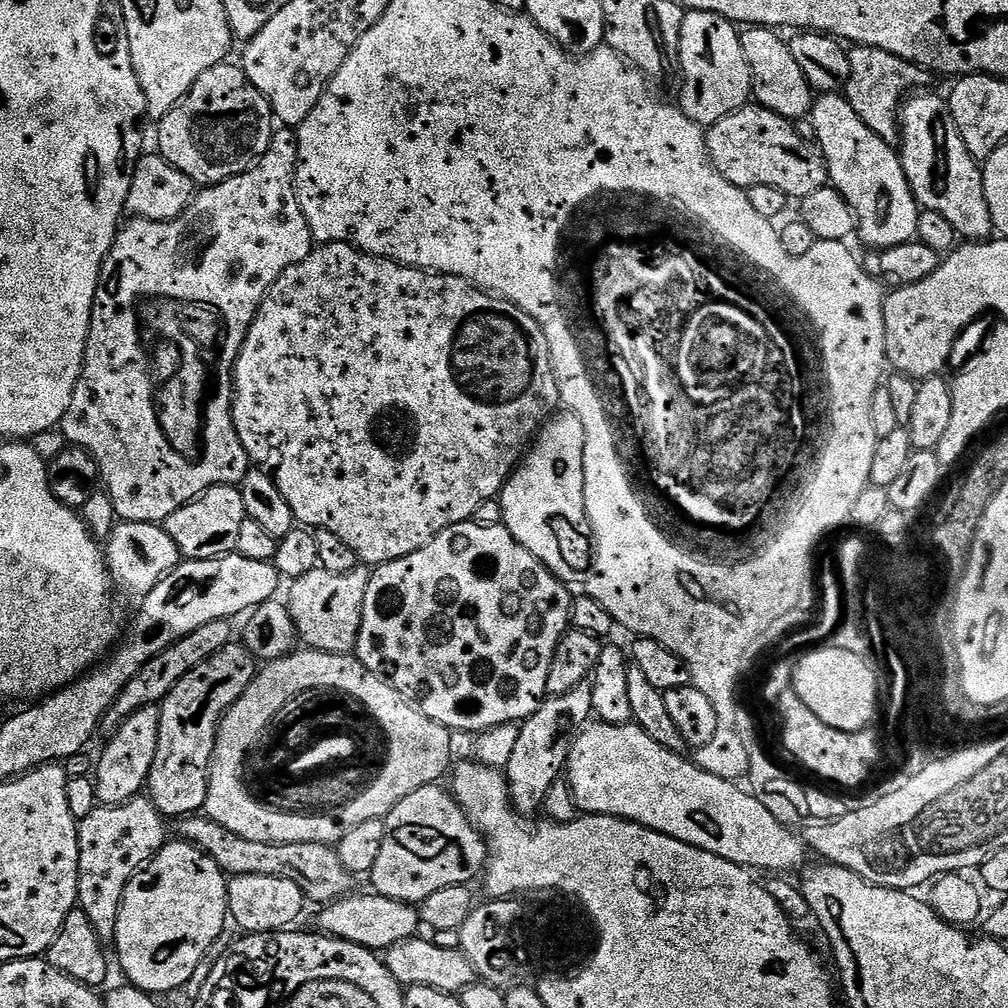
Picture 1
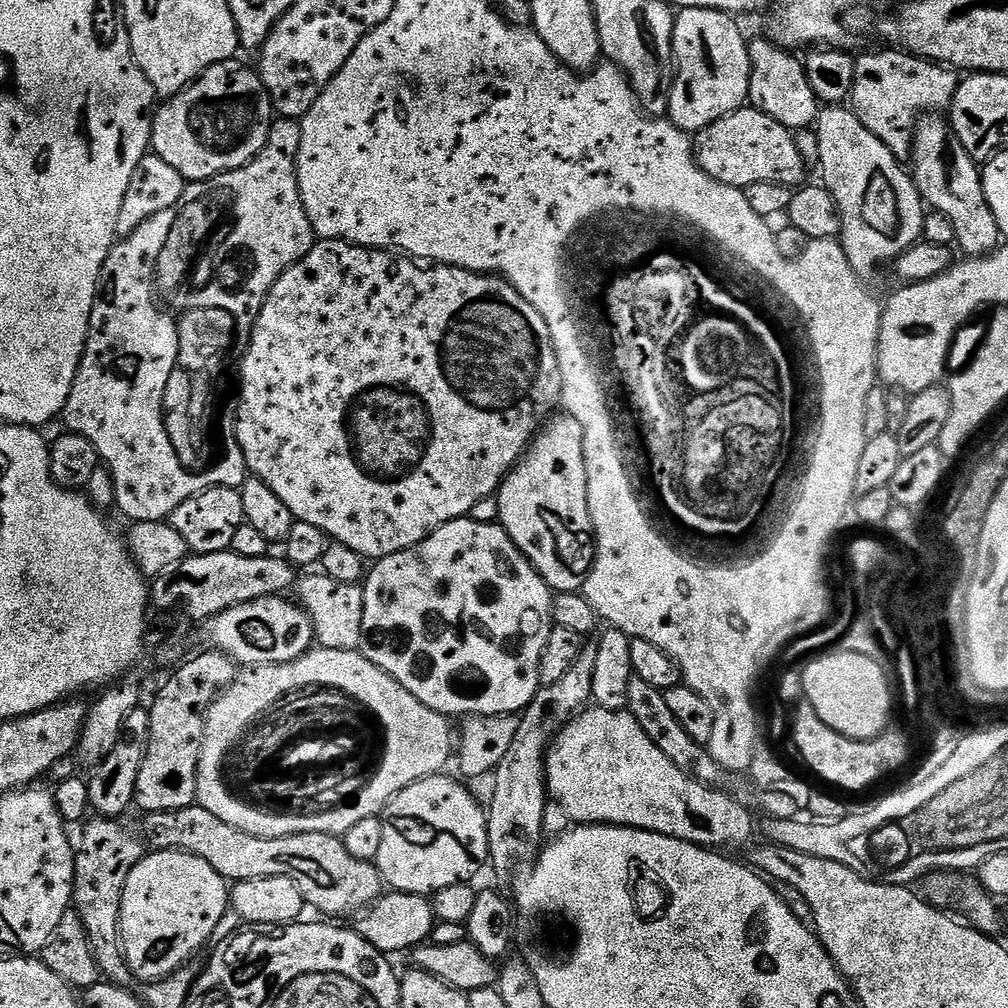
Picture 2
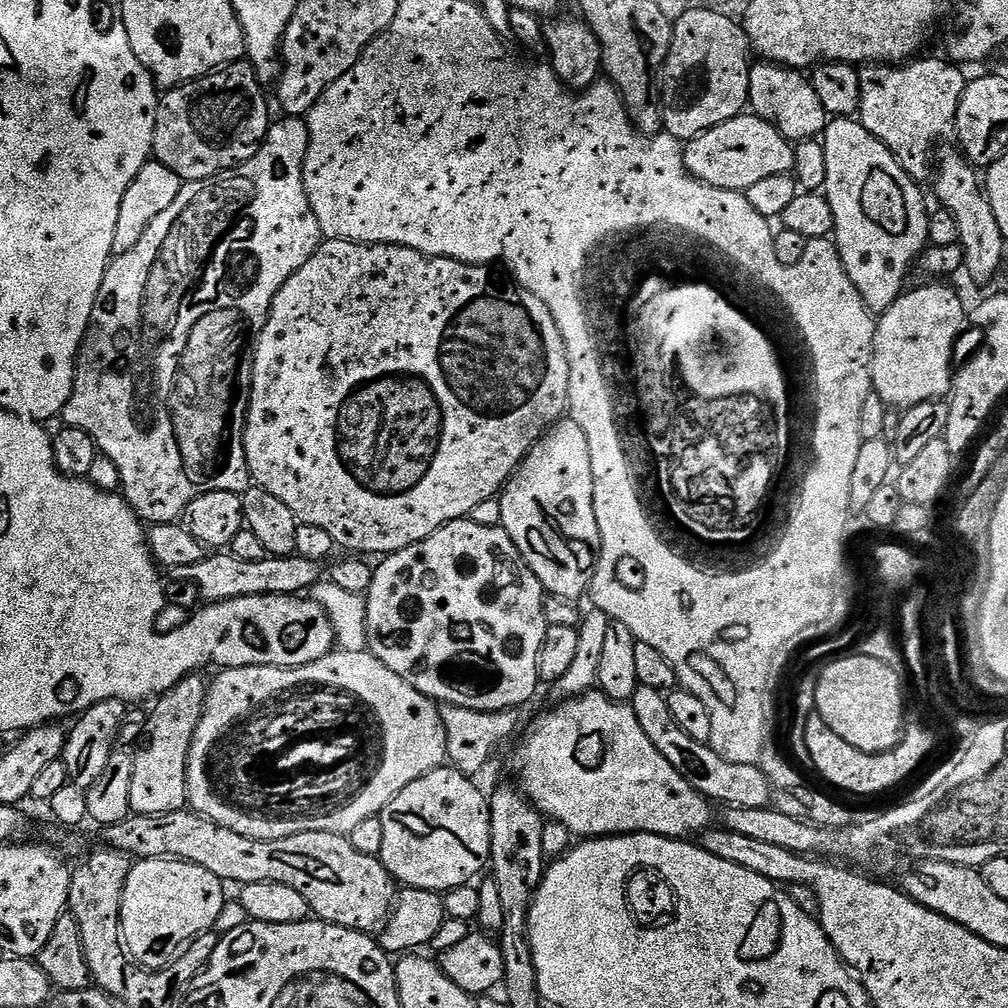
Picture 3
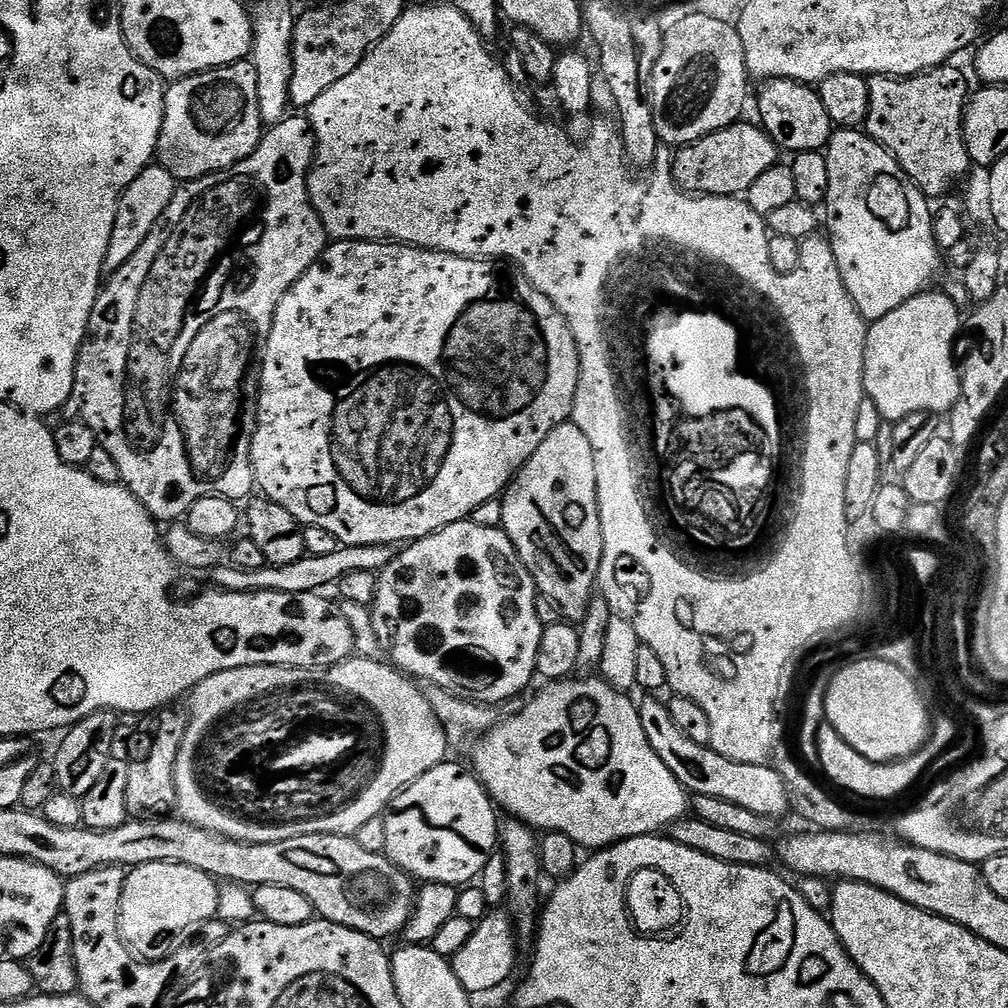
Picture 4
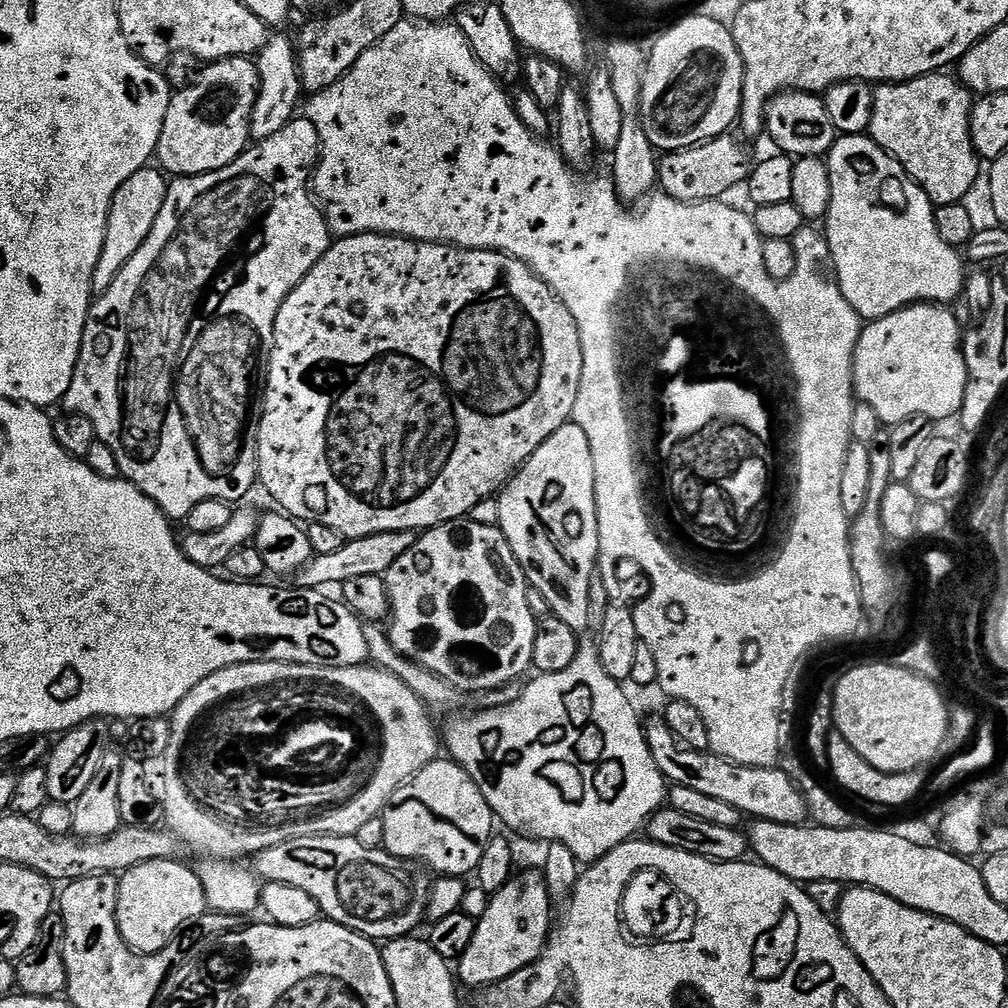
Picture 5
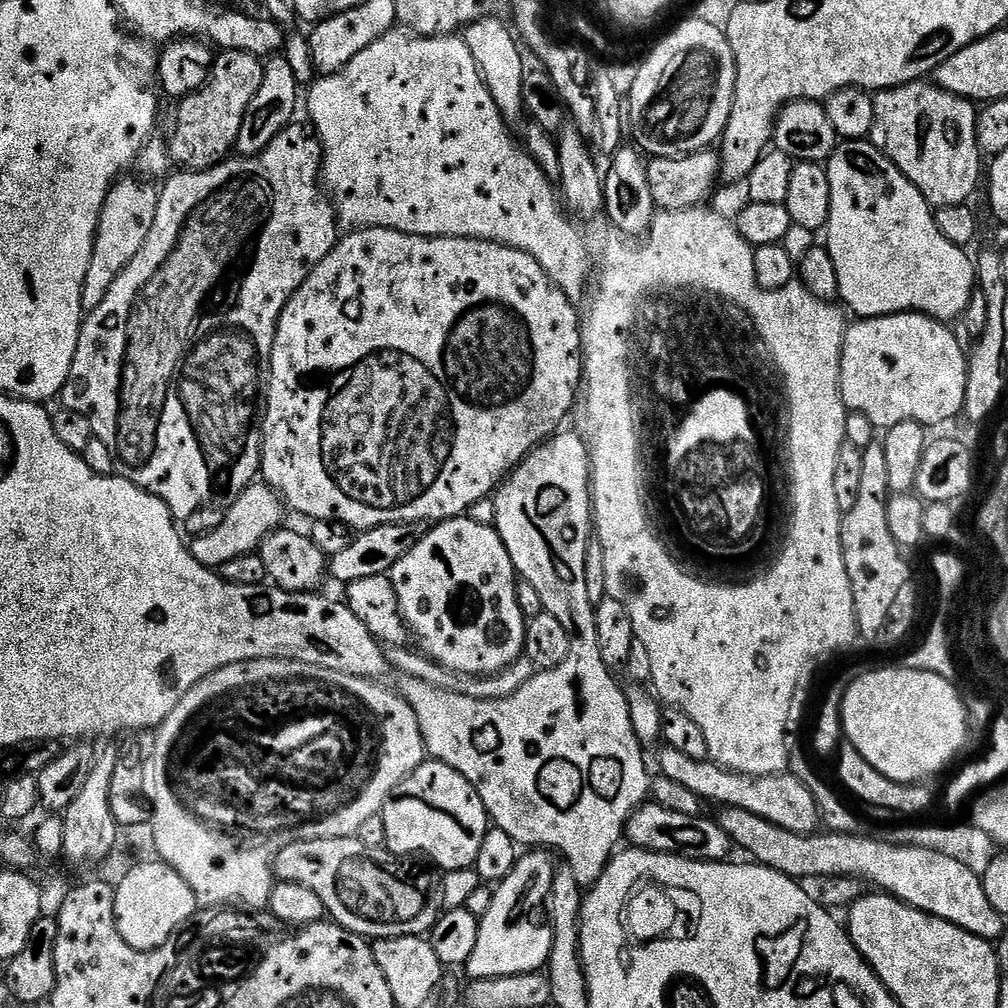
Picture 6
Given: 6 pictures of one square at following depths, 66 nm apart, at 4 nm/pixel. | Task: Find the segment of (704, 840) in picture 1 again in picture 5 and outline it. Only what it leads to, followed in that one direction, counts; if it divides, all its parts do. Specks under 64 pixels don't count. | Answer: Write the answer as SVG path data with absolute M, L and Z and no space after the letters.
M581 639L578 654L574 658L574 662L570 662L570 666L566 666L566 670L562 670L558 674L536 674L533 677L529 684L523 685L520 697L513 704L472 710L469 716L454 717L449 722L448 729L445 732L443 729L442 744L446 752L448 748L447 755L462 765L466 774L470 774L470 778L478 786L478 790L482 790L482 798L486 798L493 817L499 823L501 820L509 828L509 830L507 829L509 833L517 832L518 835L529 836L532 840L561 844L574 853L574 858L580 861L581 865L595 864L603 856L610 854L612 848L633 839L639 833L636 831L639 828L641 831L647 825L650 817L665 807L670 796L670 788L650 754L644 737L642 716L636 713L631 698L624 693L625 685L621 681L610 678L610 674L606 674L606 670L602 670L602 658L595 639Z

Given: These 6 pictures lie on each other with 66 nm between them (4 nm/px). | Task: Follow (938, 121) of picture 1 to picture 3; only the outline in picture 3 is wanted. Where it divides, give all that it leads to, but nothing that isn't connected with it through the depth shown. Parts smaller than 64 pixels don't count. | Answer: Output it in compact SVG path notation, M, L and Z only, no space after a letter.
M959 151L939 153L934 164L934 180L936 176L936 196L940 199L939 207L945 212L954 214L954 222L958 222L960 246L964 251L963 271L976 284L988 284L996 276L1000 263L1004 260L1004 244L1006 238L998 226L998 218L994 218L994 210L990 206L982 180L977 169L973 168Z

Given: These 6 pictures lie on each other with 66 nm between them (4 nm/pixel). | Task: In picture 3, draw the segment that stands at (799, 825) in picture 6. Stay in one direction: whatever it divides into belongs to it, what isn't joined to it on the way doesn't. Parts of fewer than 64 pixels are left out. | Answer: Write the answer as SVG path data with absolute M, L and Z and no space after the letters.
M639 684L630 703L634 710L634 718L638 718L638 726L642 726L646 738L654 742L658 754L662 754L662 758L666 758L666 762L670 762L670 766L674 766L674 770L678 770L678 774L682 774L682 778L686 778L686 782L690 782L694 790L698 790L717 805L720 803L733 808L769 807L770 785L759 763L727 760L709 745L694 742L690 734L682 734L678 722L674 722L668 709L667 695L653 690L650 686Z

